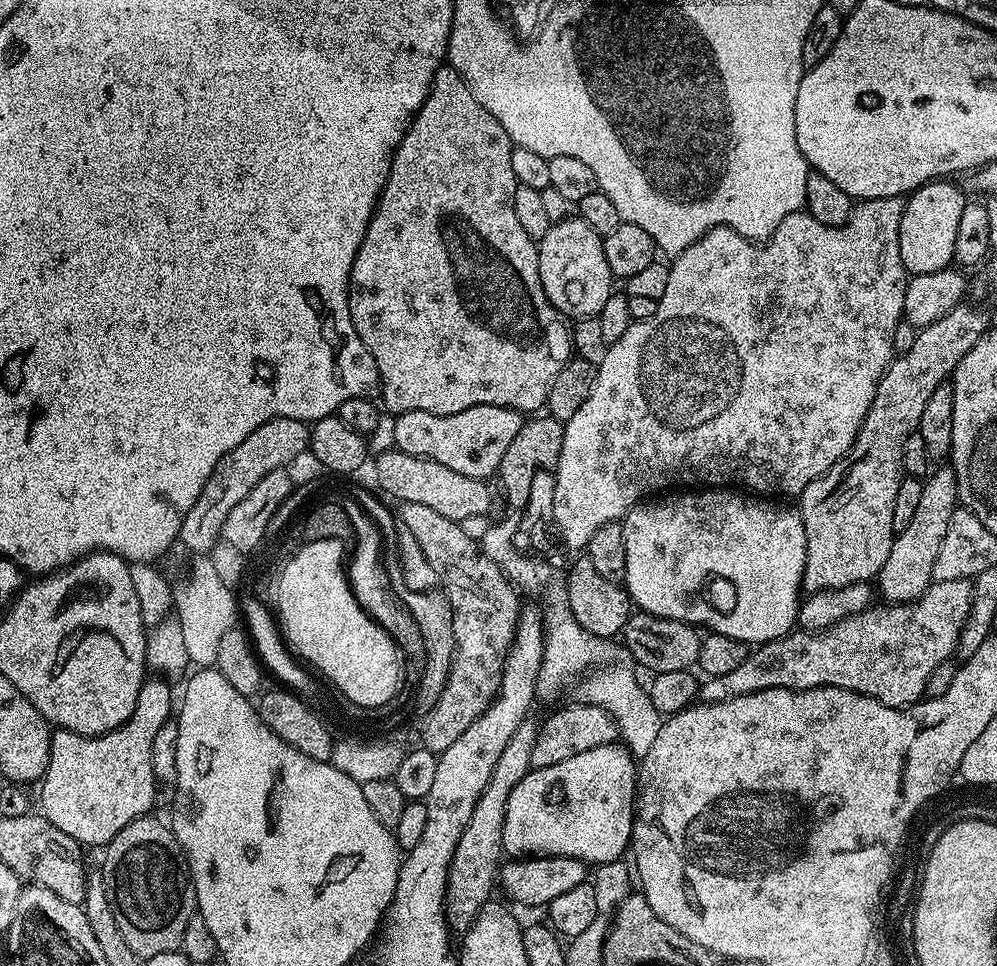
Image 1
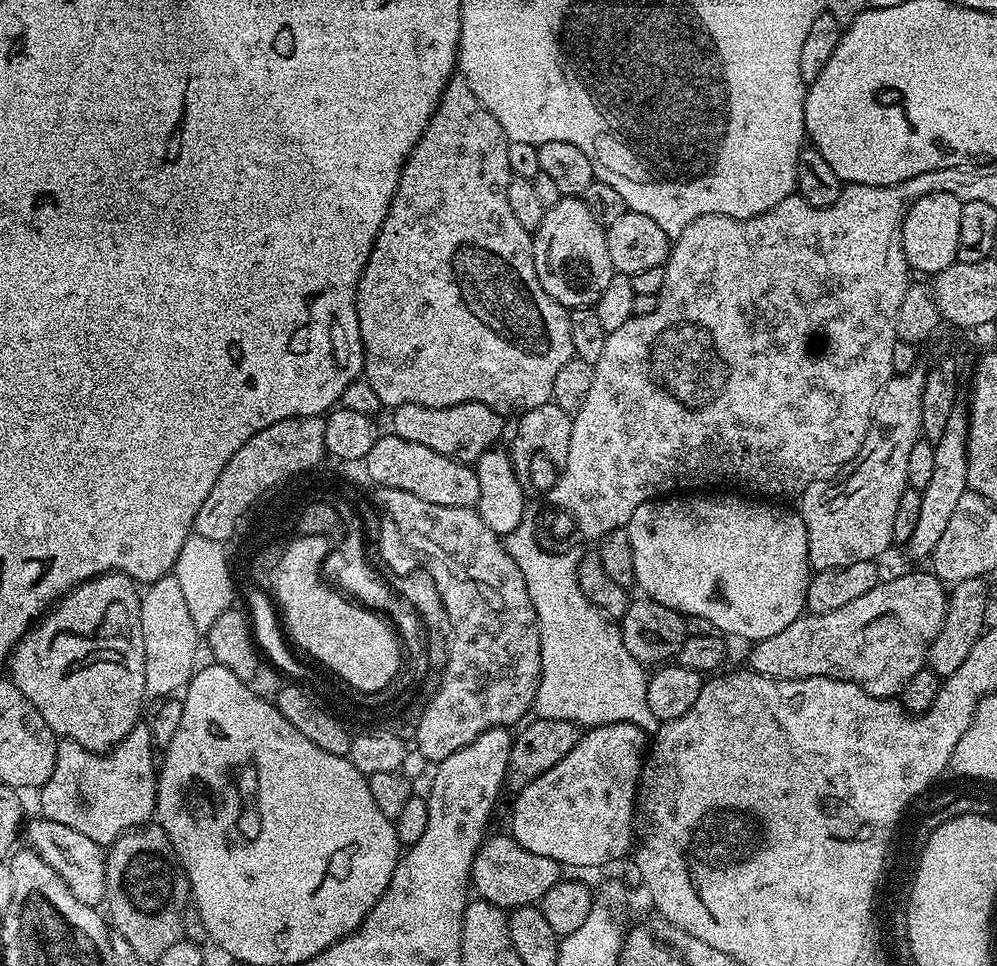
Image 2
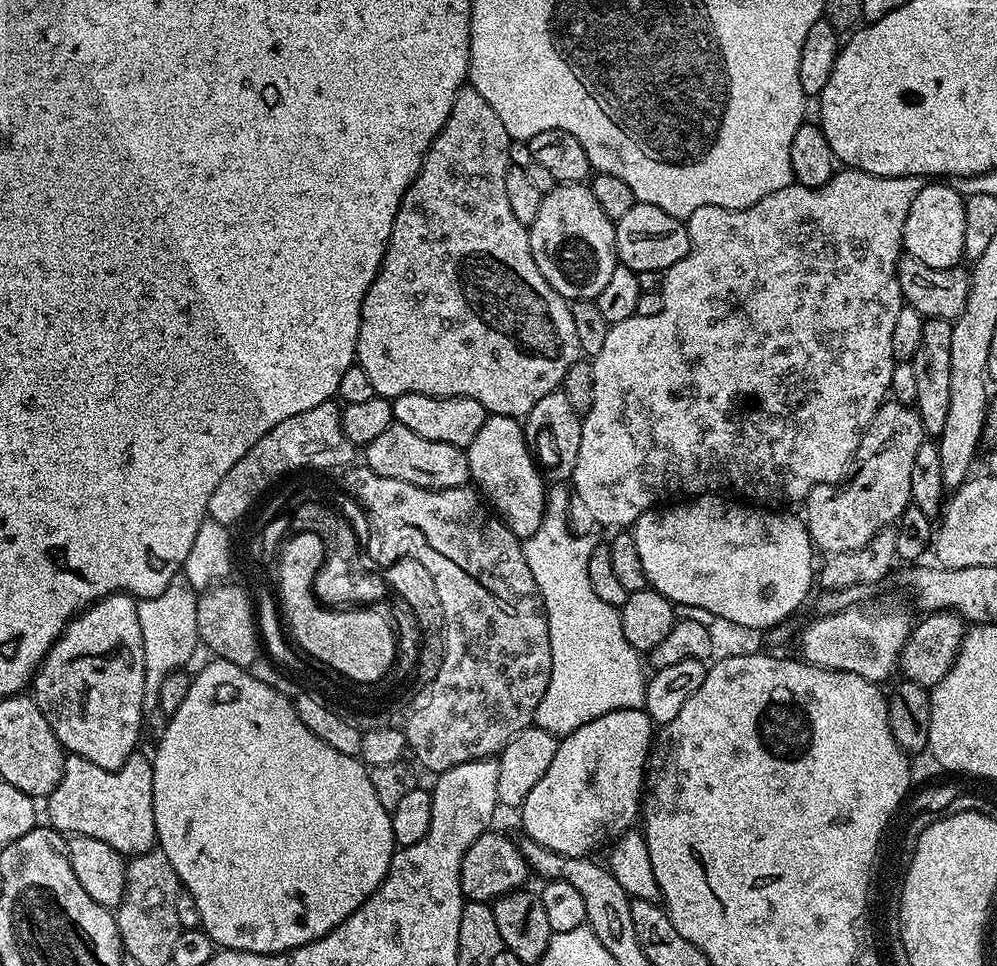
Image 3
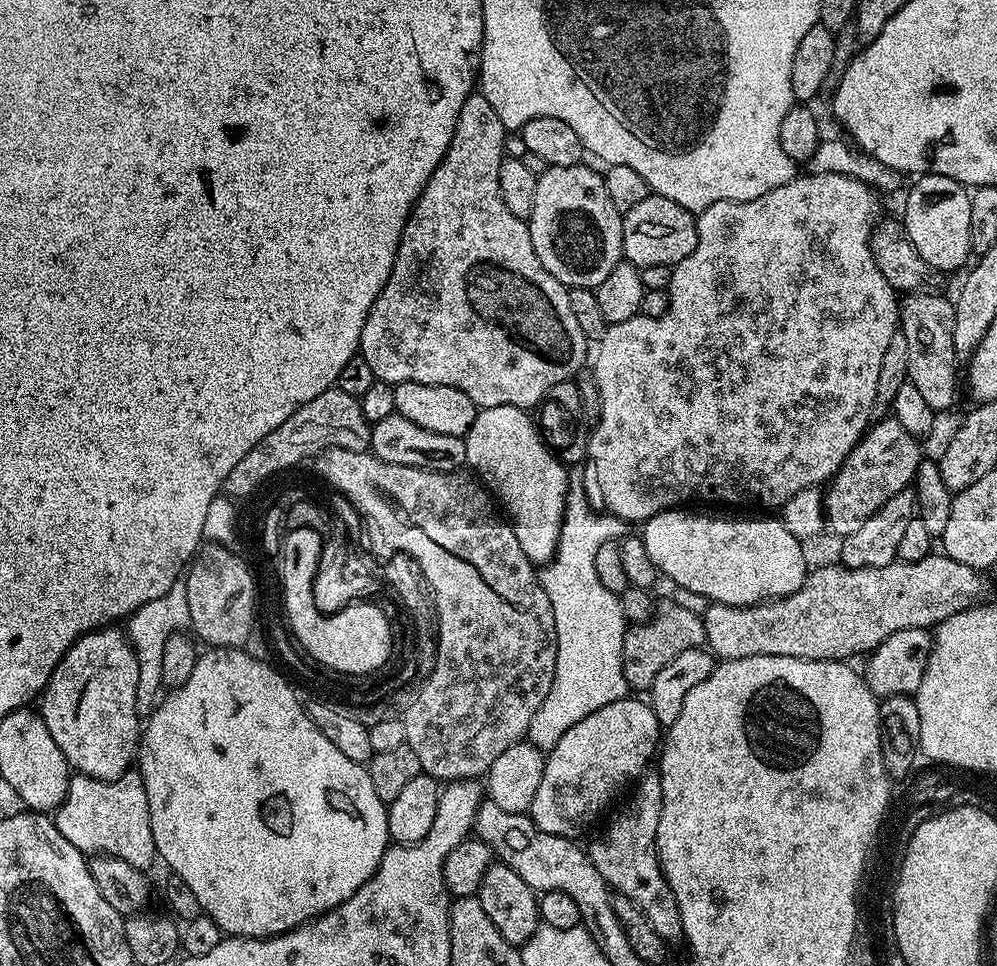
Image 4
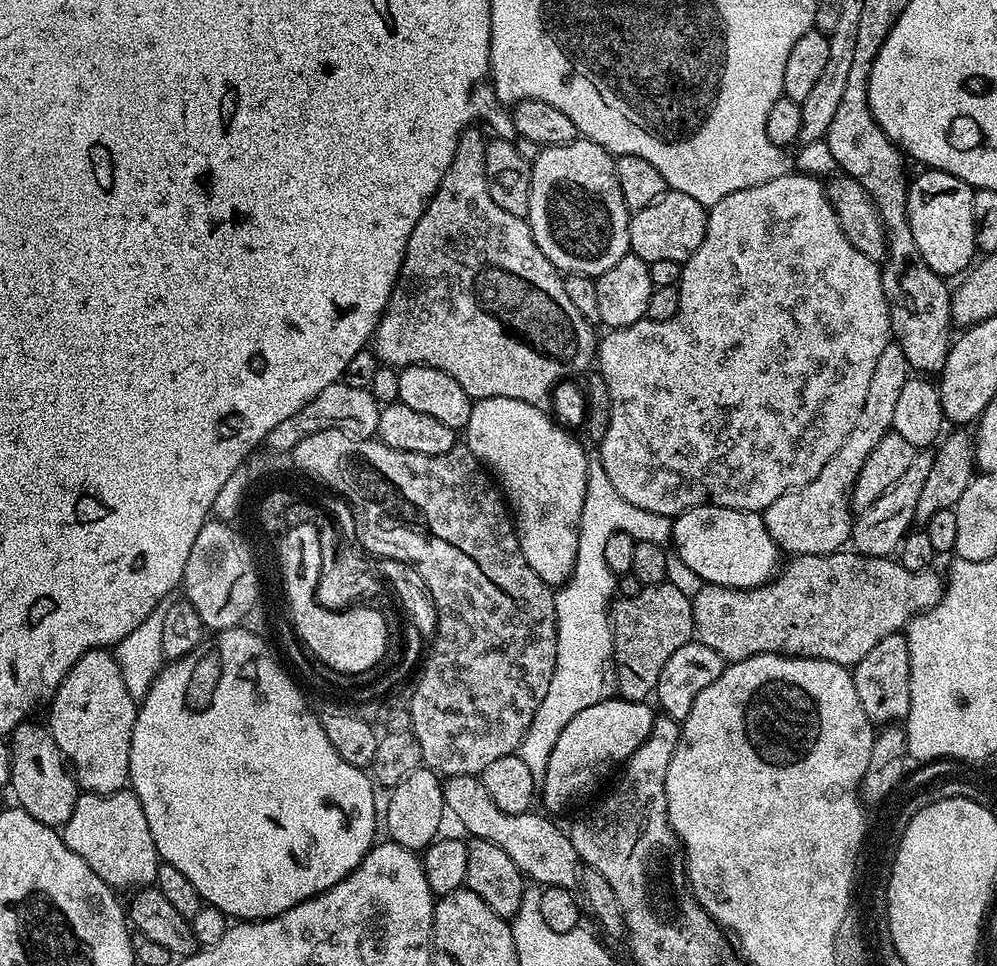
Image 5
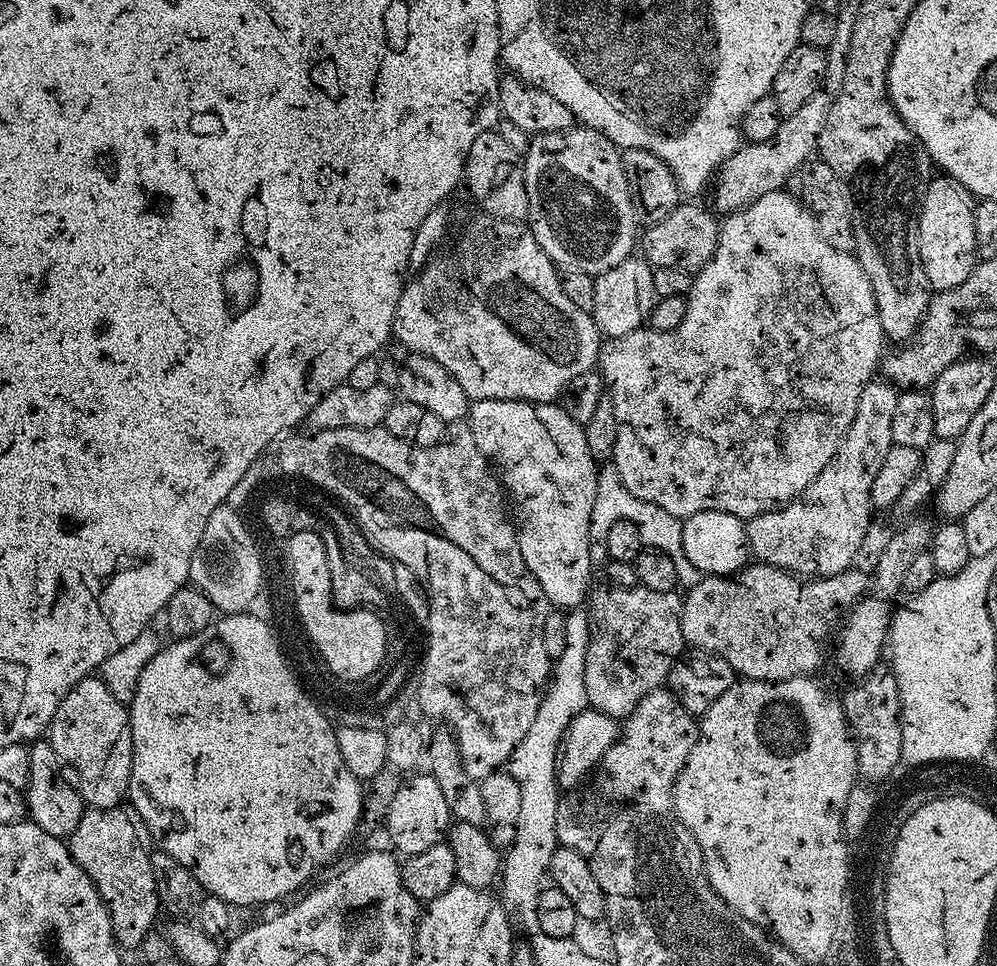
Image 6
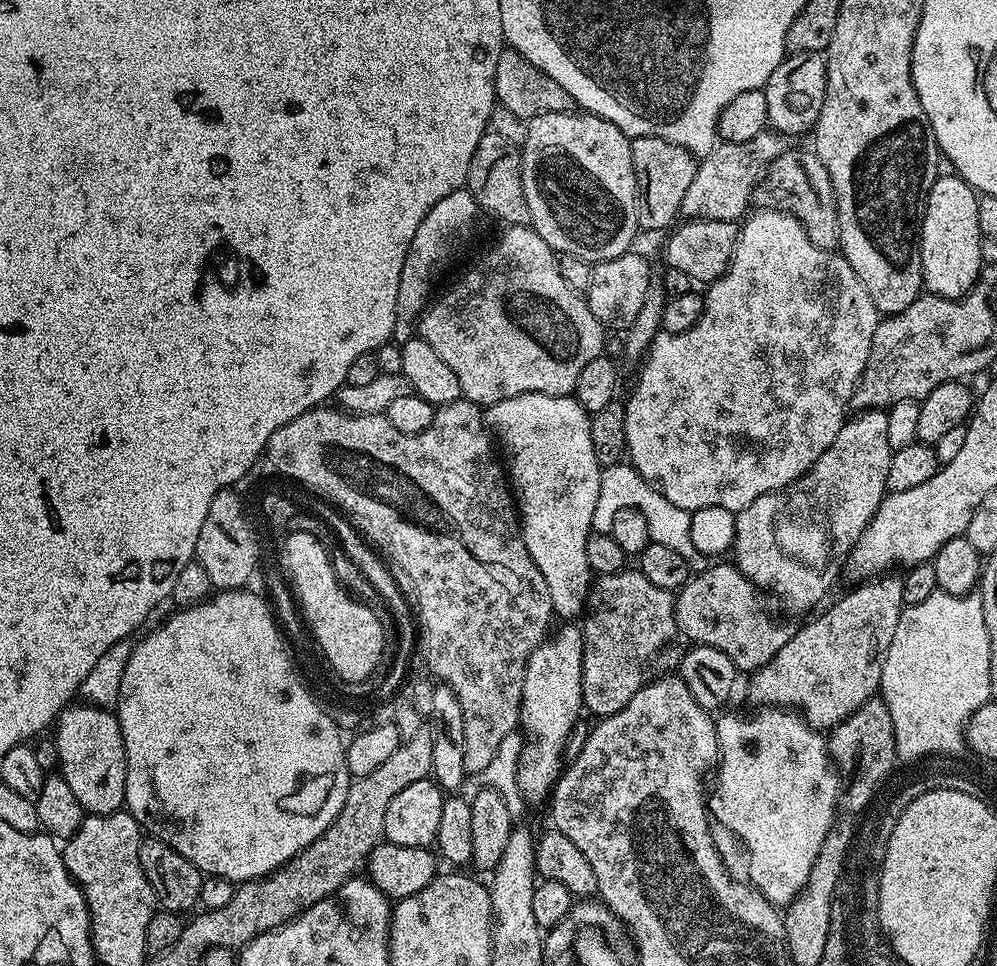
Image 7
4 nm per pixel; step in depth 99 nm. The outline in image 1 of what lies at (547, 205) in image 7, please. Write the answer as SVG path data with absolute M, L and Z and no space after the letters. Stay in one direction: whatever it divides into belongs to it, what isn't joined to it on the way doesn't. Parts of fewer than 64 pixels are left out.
M557 219L546 238L538 241L538 270L546 298L565 318L599 316L606 298L614 295L614 277L606 262L604 237L585 220Z

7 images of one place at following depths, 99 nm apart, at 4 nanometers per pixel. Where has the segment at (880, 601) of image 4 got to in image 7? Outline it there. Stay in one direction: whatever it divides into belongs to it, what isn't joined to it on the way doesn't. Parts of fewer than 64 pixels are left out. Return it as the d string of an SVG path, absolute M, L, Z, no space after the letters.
M724 562L713 563L704 572L697 572L688 581L685 582L681 588L675 593L674 599L676 602L676 630L681 637L685 636L686 639L692 640L693 645L705 644L706 646L714 646L718 650L722 650L727 654L729 658L734 662L737 673L740 674L751 674L756 669L766 666L766 662L770 662L774 658L774 654L778 654L782 650L782 646L786 646L788 637L790 635L790 628L787 628L784 624L779 624L774 617L768 613L768 604L763 600L765 597L762 595L761 589L757 588L756 585L749 582L747 578L740 572L740 569L736 567L735 563L728 562L728 564L720 564Z

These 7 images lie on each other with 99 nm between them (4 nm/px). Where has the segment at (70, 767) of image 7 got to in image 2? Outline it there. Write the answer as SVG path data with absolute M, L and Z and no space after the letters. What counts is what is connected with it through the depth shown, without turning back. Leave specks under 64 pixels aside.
M107 572L101 576L95 576L86 582L82 582L77 588L72 588L66 595L61 596L29 628L24 637L12 649L10 657L10 669L12 668L10 679L12 684L18 686L18 690L22 690L22 694L26 694L26 698L30 698L30 702L34 702L34 710L38 710L38 714L42 714L42 718L46 718L46 726L50 726L50 730L60 740L78 742L78 746L82 746L91 752L109 752L115 744L122 742L122 738L126 738L126 734L130 734L130 730L134 730L136 724L141 723L140 711L144 708L144 700L146 701L146 650L142 642L140 598L141 593L138 591L137 581L131 580L126 574Z

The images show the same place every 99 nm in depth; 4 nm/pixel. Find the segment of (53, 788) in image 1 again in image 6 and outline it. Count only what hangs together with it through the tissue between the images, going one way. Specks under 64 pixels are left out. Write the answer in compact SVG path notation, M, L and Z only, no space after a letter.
M131 806L88 808L66 843L74 862L86 870L104 899L117 944L124 950L139 949L141 942L153 931L156 912L161 911L152 873L153 849L140 815Z

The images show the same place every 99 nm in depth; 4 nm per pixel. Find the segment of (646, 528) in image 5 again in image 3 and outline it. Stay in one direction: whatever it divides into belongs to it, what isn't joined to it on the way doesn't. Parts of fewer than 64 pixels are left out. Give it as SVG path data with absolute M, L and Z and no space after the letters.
M556 482L551 485L544 521L538 526L536 533L527 537L522 544L526 566L530 566L530 574L534 574L534 582L540 587L540 596L544 599L552 651L550 686L546 686L542 702L538 702L534 724L557 738L569 736L574 730L578 730L578 726L586 726L586 722L596 720L608 712L643 708L646 683L646 672L640 669L641 653L629 647L626 635L622 632L619 611L602 602L602 598L594 594L594 586L590 586L588 563L592 557L594 541L588 536L575 536L568 529L568 496L570 500L567 483Z

